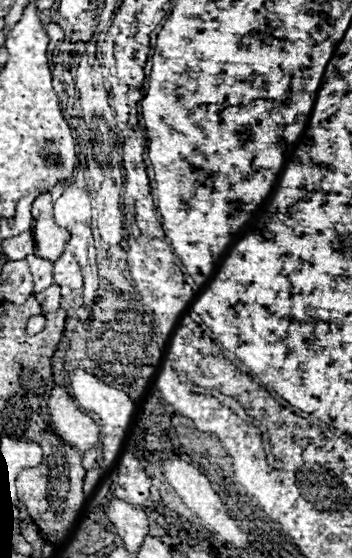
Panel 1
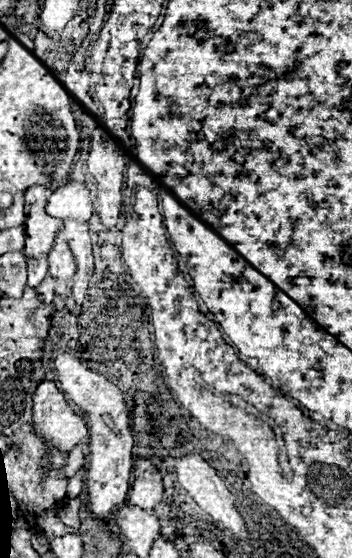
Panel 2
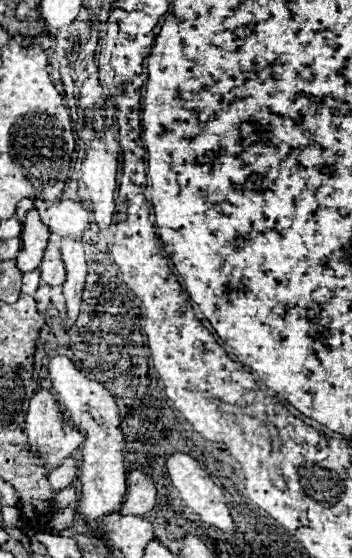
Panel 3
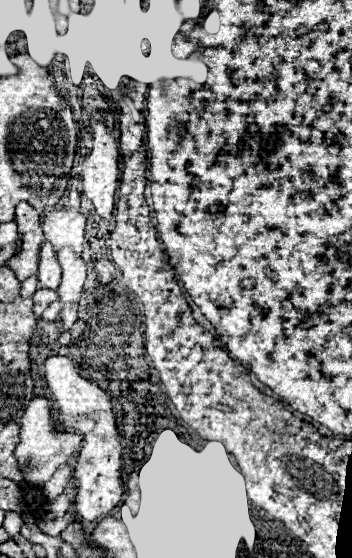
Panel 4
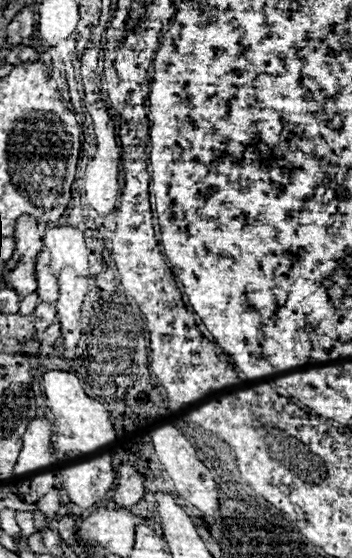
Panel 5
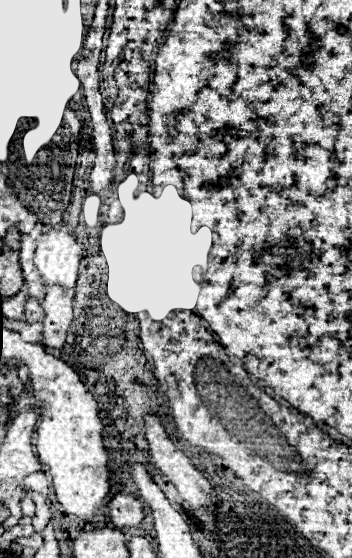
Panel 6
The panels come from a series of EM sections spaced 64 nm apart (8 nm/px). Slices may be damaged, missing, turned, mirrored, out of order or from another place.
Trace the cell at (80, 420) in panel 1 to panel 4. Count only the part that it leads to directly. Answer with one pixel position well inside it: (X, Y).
(43, 448)

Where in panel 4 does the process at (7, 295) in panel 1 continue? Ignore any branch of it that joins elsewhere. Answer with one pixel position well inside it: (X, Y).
(2, 284)

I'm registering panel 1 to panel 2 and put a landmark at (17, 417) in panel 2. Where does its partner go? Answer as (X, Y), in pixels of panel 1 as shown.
(26, 426)

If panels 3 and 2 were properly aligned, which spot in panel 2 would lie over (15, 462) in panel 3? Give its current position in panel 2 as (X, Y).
(17, 459)

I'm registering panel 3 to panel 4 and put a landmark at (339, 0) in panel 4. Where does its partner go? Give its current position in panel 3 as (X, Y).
(339, 0)

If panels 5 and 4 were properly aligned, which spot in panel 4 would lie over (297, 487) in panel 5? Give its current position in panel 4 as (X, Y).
(301, 499)

